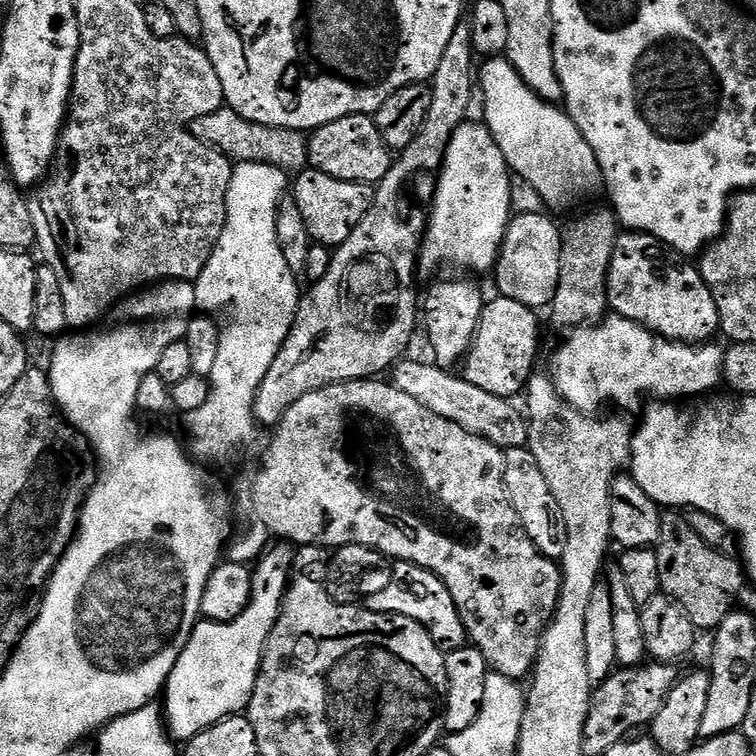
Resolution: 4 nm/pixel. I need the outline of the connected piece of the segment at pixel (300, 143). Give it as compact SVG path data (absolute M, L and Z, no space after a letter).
M227 106L218 109L214 114L206 114L195 120L190 131L203 144L217 148L223 156L227 156L236 164L262 162L266 166L280 168L289 174L299 174L309 167L308 136L305 133L295 132L292 128L250 122L242 118L242 114L238 114Z

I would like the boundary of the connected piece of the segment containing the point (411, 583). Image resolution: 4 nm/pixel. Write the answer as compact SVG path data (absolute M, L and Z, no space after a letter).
M400 562L395 567L396 573L393 574L392 581L366 600L366 607L372 612L405 616L418 622L445 654L465 647L469 643L468 631L464 629L458 606L454 606L454 598L450 598L448 587L433 572L420 568L417 564Z

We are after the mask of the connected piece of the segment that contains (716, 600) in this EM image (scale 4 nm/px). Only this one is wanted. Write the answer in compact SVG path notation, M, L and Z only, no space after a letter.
M668 510L660 517L660 537L655 546L658 554L660 591L676 600L688 611L697 630L716 629L737 607L740 591L746 586L746 572L736 556L727 556L714 546L706 546L679 511Z

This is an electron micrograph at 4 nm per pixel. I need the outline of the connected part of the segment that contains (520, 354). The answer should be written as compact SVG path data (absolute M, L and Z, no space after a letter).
M497 295L495 299L489 299L484 305L476 338L462 364L462 375L466 382L490 394L516 398L534 376L532 367L540 352L540 320L536 317L539 315L537 309L522 306L514 298Z

